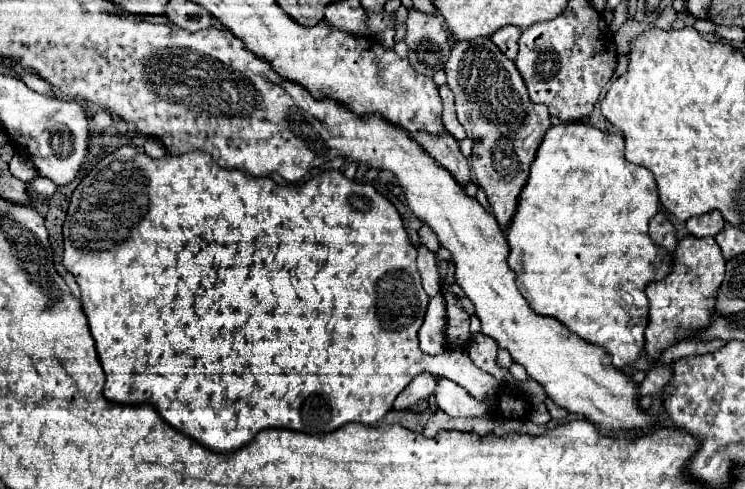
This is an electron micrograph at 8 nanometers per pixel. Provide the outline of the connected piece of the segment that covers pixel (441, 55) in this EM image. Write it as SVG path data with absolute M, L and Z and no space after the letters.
M409 8L403 40L409 46L407 60L417 72L433 76L445 68L445 62L449 58L449 32L443 16Z

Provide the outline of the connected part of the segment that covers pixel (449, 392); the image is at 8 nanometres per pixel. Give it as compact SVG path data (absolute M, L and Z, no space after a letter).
M437 378L435 400L437 400L437 406L449 416L483 416L487 412L485 404L469 396L465 388L461 388L459 384L453 384L453 380L449 378Z

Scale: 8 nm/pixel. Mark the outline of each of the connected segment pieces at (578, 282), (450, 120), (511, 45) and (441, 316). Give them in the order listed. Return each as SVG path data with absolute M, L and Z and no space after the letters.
M581 123L551 126L531 164L515 214L505 228L511 248L507 264L517 272L519 288L529 306L537 314L557 318L583 340L603 346L615 368L633 364L641 354L649 322L645 286L651 280L661 280L671 268L671 254L655 246L647 234L649 220L659 212L655 178L645 166L629 164L623 150L625 140L621 134L609 134Z
M441 86L441 100L443 100L443 124L447 128L447 132L451 136L455 136L457 140L463 140L467 134L463 130L463 126L457 120L457 112L455 112L455 102L453 102L453 92L449 90L449 86Z
M505 26L505 28L497 30L497 32L491 36L491 40L493 40L493 44L495 44L507 58L515 60L519 34L521 34L521 30L519 30L517 26Z
M441 292L429 298L425 320L419 330L419 342L421 350L427 354L441 354L449 348L449 344L445 344L445 298Z

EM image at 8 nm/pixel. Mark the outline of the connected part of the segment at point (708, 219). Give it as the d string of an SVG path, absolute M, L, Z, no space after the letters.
M705 212L701 216L689 218L685 226L693 236L715 236L725 226L725 220L721 212Z

